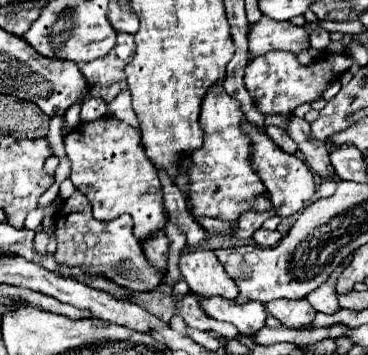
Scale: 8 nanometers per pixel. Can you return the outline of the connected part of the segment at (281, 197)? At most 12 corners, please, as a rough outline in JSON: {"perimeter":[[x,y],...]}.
{"perimeter":[[247,119],[249,163],[271,195],[277,215],[309,205],[309,165],[279,149]]}

